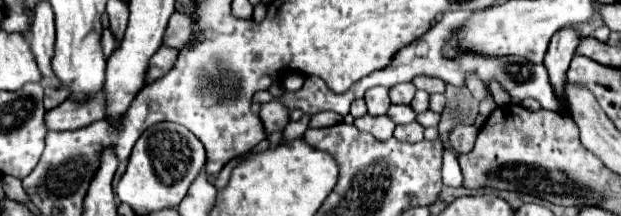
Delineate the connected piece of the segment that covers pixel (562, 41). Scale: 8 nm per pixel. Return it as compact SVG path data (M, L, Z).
M562 29L562 33L554 33L548 45L544 65L548 69L552 89L560 101L566 101L566 71L574 57L578 39L580 35L576 33L576 29Z

